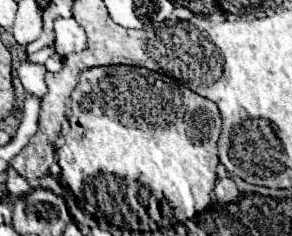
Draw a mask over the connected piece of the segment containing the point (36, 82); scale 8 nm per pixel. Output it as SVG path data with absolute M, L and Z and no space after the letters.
M25 59L25 61L19 65L17 73L19 73L19 79L21 79L21 83L23 83L23 87L25 87L27 95L29 95L29 93L35 93L35 95L41 99L41 97L43 97L43 93L47 91L45 81L43 81L45 65L31 63L29 59Z

